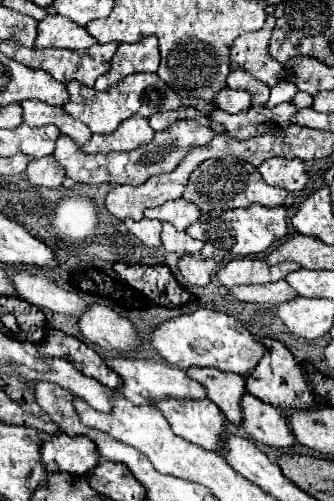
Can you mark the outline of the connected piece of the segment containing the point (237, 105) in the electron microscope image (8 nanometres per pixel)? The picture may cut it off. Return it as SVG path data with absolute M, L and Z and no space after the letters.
M223 88L217 96L215 96L215 106L219 110L225 110L225 112L241 112L241 110L247 110L249 108L249 92L243 90L229 90L229 88Z

